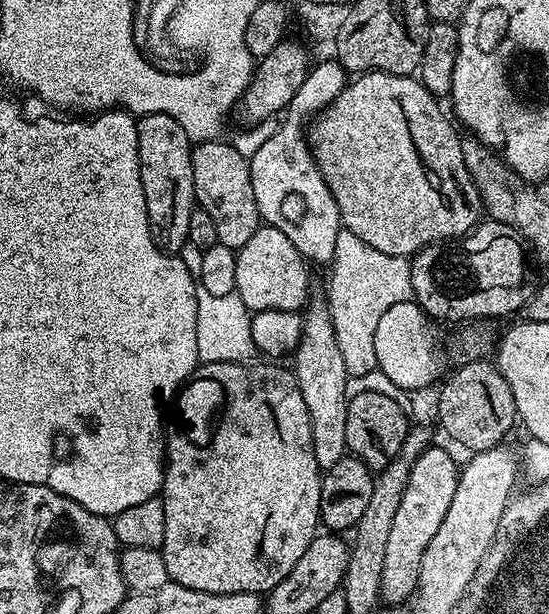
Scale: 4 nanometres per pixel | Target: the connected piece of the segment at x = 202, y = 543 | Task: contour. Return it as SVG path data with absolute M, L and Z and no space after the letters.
M269 360L257 362L207 362L209 370L198 365L197 369L201 374L209 374L209 378L217 378L225 390L229 390L229 414L225 414L225 426L221 426L221 434L217 436L217 454L223 456L219 458L221 466L217 468L217 476L207 476L207 478L179 478L175 472L165 474L165 480L161 484L160 500L163 508L167 512L167 536L163 540L160 552L165 557L167 572L170 579L179 586L186 586L199 592L208 594L259 594L268 595L269 591L284 580L303 560L303 552L313 543L313 539L319 533L319 523L321 519L321 483L323 472L317 467L315 460L315 448L313 447L313 433L311 432L311 416L307 412L307 404L303 402L303 392L299 392L297 378L293 375L292 369L281 367L281 364L274 364Z

